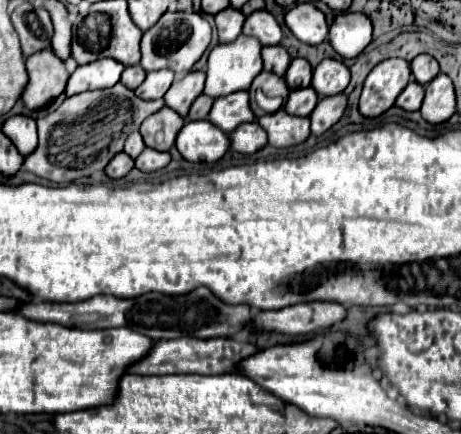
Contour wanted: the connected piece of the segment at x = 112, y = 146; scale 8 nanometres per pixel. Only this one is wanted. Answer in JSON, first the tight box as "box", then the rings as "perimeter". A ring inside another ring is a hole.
{"box":[23,83,165,183],"perimeter":[[[123,83],[109,89],[85,91],[67,97],[55,113],[37,121],[39,147],[33,151],[33,155],[25,157],[23,167],[53,183],[71,183],[103,171],[105,165],[123,151],[125,139],[133,131],[139,131],[141,123],[161,107],[165,107],[163,99],[143,101]]]}

